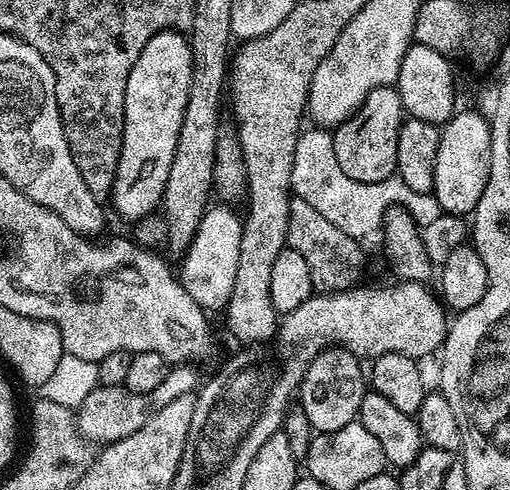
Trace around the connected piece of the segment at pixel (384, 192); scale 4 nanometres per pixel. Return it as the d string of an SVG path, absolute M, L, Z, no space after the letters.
M304 129L294 147L292 193L328 219L331 227L361 240L382 227L384 215L399 207L411 214L419 227L443 215L440 203L432 193L413 191L398 176L379 183L361 183L345 174L338 165L333 149L333 134L326 129Z

